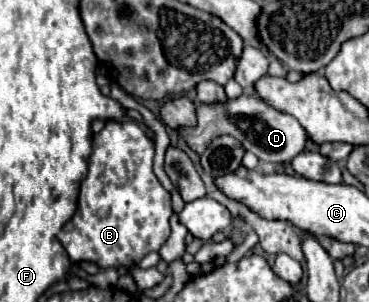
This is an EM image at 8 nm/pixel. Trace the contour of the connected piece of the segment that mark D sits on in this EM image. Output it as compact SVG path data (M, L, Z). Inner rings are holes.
M243 92L239 98L233 98L227 102L215 102L215 104L199 104L197 102L195 114L197 114L197 124L177 128L177 132L187 142L187 146L191 150L195 150L197 154L203 154L213 138L217 138L221 134L229 134L229 136L237 138L245 146L245 150L253 152L259 160L289 162L299 152L303 152L305 142L307 142L305 130L293 116L267 106L253 92Z

